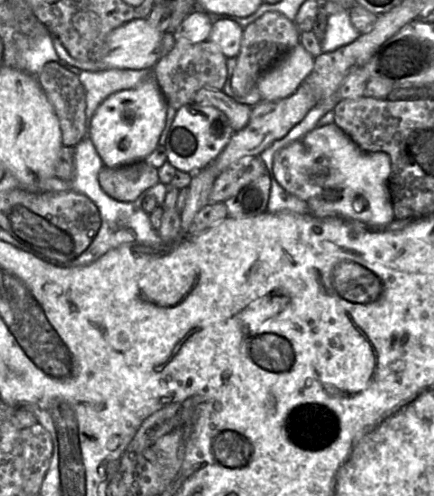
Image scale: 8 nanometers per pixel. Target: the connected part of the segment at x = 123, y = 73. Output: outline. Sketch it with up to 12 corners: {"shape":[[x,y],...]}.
{"shape":[[79,70],[86,91],[85,138],[110,95],[141,84],[151,70]]}

